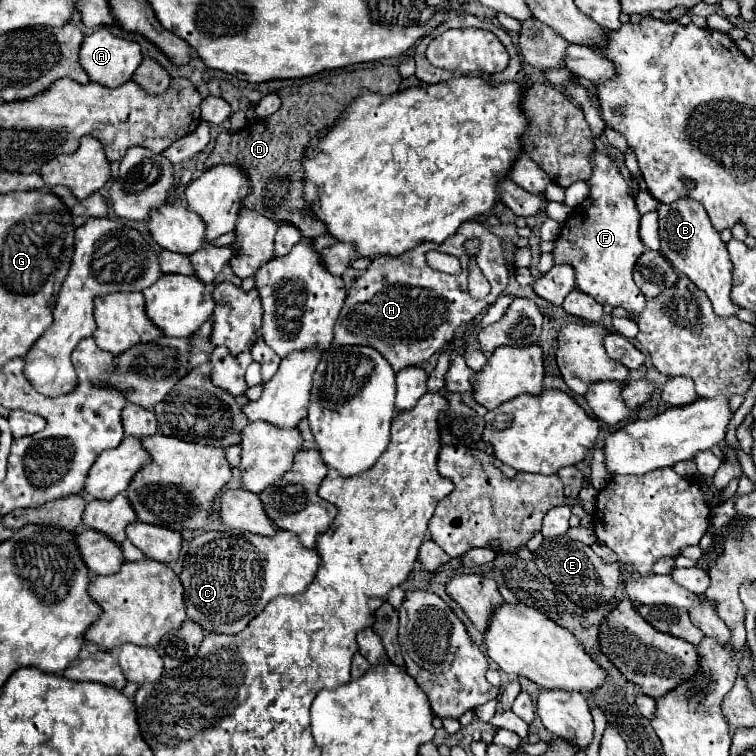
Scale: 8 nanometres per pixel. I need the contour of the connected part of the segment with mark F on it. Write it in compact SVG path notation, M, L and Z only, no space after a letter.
M601 151L591 155L593 173L587 179L589 195L573 209L565 221L561 235L555 239L551 251L555 265L571 265L575 271L575 289L593 297L601 305L623 307L633 313L645 309L645 299L633 281L633 267L645 245L639 239L639 211L627 181L615 167L615 163Z

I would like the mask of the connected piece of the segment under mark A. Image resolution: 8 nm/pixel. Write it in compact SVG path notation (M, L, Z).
M101 27L95 33L91 33L89 37L85 37L77 59L79 59L81 69L89 75L89 79L93 83L99 83L99 85L109 87L109 89L115 89L119 85L131 81L135 69L141 63L141 47L135 41L127 41L127 39L115 37L107 27Z

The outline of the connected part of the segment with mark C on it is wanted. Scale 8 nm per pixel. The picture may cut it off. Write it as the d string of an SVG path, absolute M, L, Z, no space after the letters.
M225 529L225 531L207 531L207 533L199 533L199 535L195 535L191 541L189 541L189 549L187 549L187 553L185 553L185 559L183 559L183 571L181 571L181 575L179 575L179 579L181 579L181 583L183 583L183 599L185 599L185 607L187 607L187 617L191 619L191 621L195 621L197 625L201 625L205 631L209 631L209 633L239 633L239 631L243 631L247 625L249 625L249 621L257 615L257 613L261 613L263 609L265 609L265 605L271 601L271 599L275 599L275 597L279 597L279 595L297 595L297 593L301 593L301 591L305 591L305 587L313 581L311 577L317 573L317 553L313 551L313 549L305 549L305 547L301 547L301 541L293 535L293 533L289 533L289 531L277 531L275 535L271 535L271 537L263 537L263 535L255 535L255 533L247 533L247 531L237 531L237 529Z

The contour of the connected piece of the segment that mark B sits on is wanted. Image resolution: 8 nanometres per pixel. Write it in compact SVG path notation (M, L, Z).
M681 197L673 203L659 203L659 239L661 249L675 267L677 273L687 275L701 291L707 293L713 309L721 317L731 317L739 307L733 307L729 299L729 287L731 287L731 259L727 253L725 243L721 241L719 233L713 231L713 225L709 223L709 217L705 215L705 209L701 203Z

